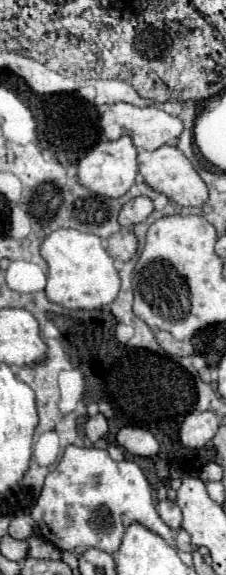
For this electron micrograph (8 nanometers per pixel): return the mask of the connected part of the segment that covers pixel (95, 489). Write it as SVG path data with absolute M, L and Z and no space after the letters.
M76 445L66 447L60 463L56 465L56 469L52 469L48 473L48 477L44 481L44 489L32 509L32 519L38 523L38 529L46 541L56 545L60 551L74 553L76 557L80 557L80 553L88 547L96 547L106 553L114 553L120 547L122 533L134 521L146 525L154 533L162 535L170 545L174 545L172 529L166 527L166 523L160 519L160 515L154 507L154 501L152 501L150 485L142 473L142 469L134 461L126 461L126 459L112 461L108 451L94 449L94 447L76 447Z

